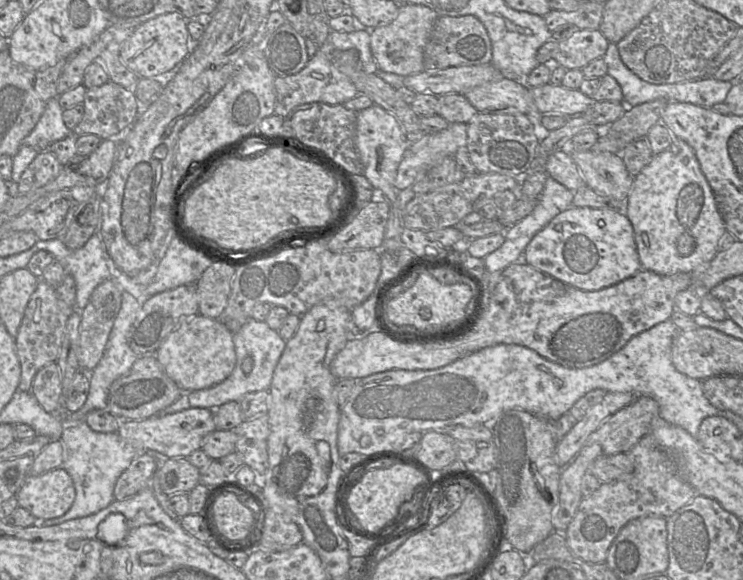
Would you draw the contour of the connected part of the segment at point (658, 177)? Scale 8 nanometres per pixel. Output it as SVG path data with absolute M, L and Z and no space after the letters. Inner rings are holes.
M674 137L669 148L652 156L651 161L633 178L625 201L626 216L633 227L641 269L659 275L688 273L709 264L719 251L719 241L726 228L695 152L683 140Z

